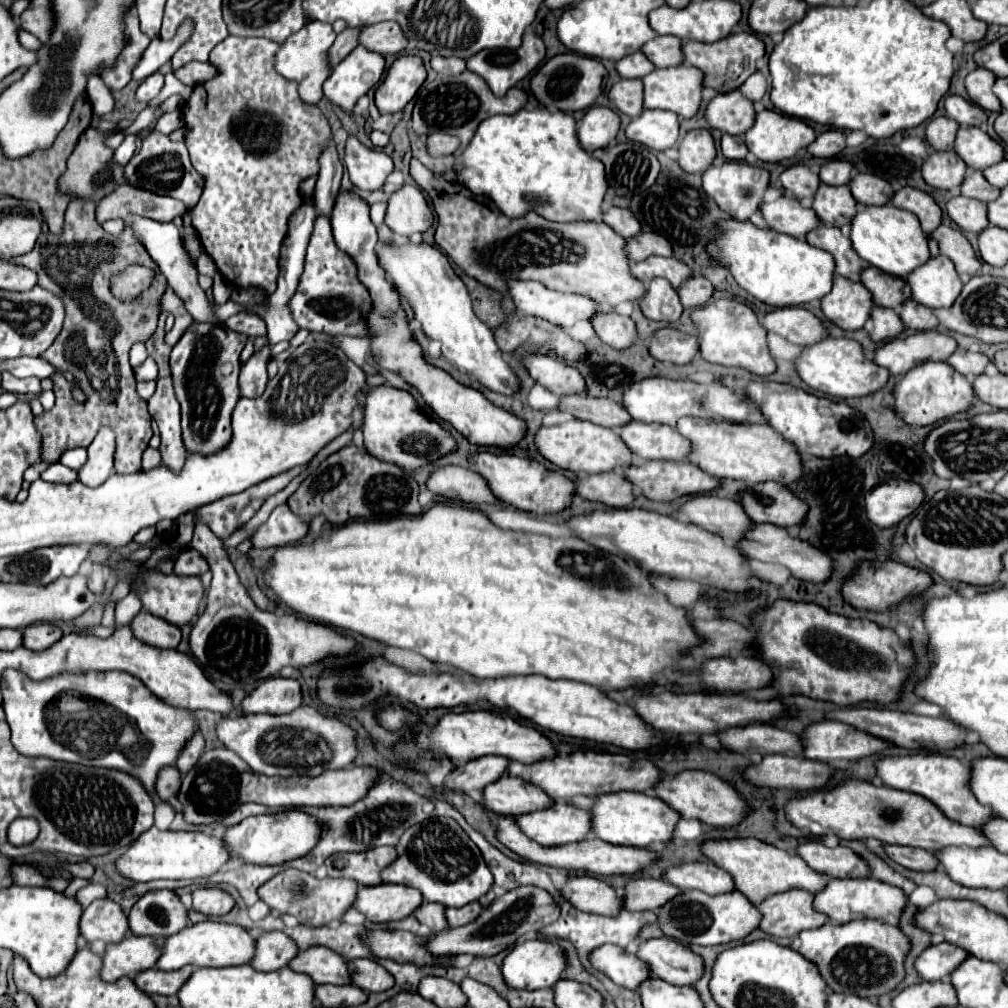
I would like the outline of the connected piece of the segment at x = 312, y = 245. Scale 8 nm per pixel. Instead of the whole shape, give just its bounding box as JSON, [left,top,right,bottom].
[290,214,372,338]

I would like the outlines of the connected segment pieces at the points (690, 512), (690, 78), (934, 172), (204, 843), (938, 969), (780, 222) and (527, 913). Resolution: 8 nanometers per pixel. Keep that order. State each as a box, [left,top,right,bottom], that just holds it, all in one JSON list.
[[680,494,752,544],[644,64,704,118],[922,152,966,190],[116,826,232,882],[916,942,970,982],[760,198,820,238],[428,886,560,956]]

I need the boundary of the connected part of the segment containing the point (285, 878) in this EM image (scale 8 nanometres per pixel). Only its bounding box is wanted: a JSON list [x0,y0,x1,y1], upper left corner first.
[258,868,360,928]

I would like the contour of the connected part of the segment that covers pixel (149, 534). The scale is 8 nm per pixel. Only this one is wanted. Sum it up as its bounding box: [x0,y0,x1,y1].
[132,526,157,546]

